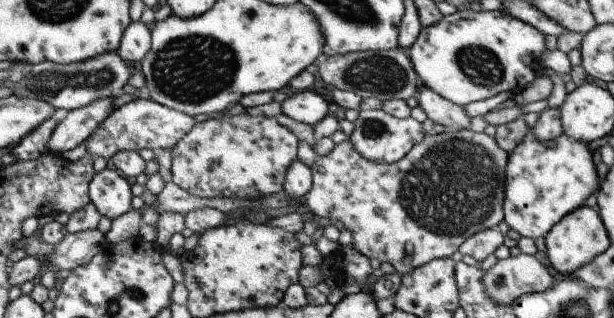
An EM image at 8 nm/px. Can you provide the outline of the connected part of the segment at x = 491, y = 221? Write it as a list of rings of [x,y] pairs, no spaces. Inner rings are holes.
[[[459,129],[452,133],[434,135],[427,133],[409,152],[394,163],[372,163],[365,160],[347,140],[334,147],[322,157],[316,157],[310,166],[312,183],[309,190],[298,199],[287,199],[283,190],[259,197],[258,199],[240,199],[239,197],[200,197],[181,188],[174,180],[167,182],[161,194],[157,195],[153,208],[159,214],[171,211],[187,214],[201,209],[215,209],[222,213],[234,210],[259,208],[289,208],[305,206],[319,218],[339,220],[349,230],[352,246],[368,259],[389,262],[400,275],[411,272],[433,259],[446,259],[458,250],[470,236],[476,232],[496,228],[502,220],[501,206],[505,173],[504,168],[508,153],[502,151],[485,133],[476,133]]]

